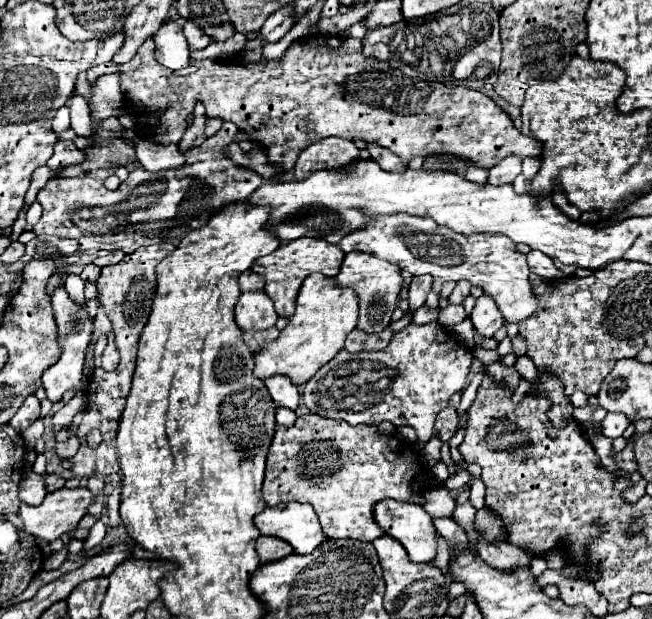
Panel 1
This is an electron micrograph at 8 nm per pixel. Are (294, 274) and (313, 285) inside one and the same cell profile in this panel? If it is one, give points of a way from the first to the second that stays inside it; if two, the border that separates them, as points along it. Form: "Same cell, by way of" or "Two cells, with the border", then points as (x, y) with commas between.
Two cells, with the border (288, 318), (293, 316), (295, 312), (298, 292), (308, 276), (311, 276), (313, 273), (320, 273), (328, 278), (335, 278)

